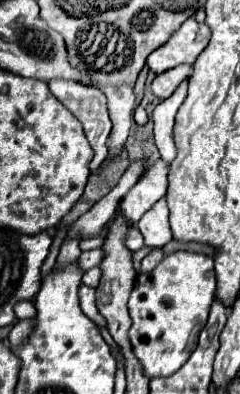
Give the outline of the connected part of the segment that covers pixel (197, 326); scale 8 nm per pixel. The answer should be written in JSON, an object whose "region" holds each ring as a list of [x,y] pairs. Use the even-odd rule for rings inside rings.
{"region":[[[178,250],[168,254],[150,274],[140,274],[134,282],[128,310],[132,328],[128,332],[132,352],[142,362],[148,378],[170,376],[194,352],[200,330],[208,320],[214,302],[216,276],[210,256]]]}

